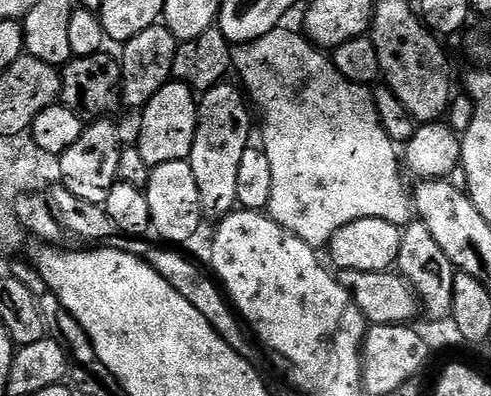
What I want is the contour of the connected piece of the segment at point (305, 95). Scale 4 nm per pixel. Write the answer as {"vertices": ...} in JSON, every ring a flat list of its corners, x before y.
{"vertices":[[287,28,274,29,231,50,231,64,234,72,239,72,246,96,256,110,263,112,261,148,273,163,273,195,269,195,266,212,285,231,312,247,330,246,333,235,357,219,385,219,385,223,407,225,413,220,413,201,408,190,403,190,401,161,395,158,397,145,381,127,372,90,345,79,324,50,312,45,302,32]]}

